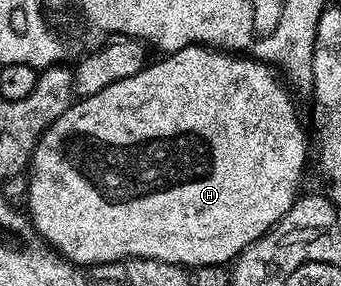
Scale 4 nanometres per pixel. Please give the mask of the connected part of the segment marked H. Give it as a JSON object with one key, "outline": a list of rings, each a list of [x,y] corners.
{"outline":[[[198,44],[186,46],[175,54],[160,59],[160,62],[152,61],[141,72],[125,80],[109,84],[109,88],[93,96],[72,101],[70,108],[39,137],[39,142],[31,153],[27,174],[26,213],[43,241],[56,254],[75,263],[76,267],[90,268],[102,262],[123,262],[135,257],[156,258],[158,261],[173,262],[186,268],[227,264],[238,258],[271,227],[276,226],[285,212],[289,212],[295,199],[300,197],[299,181],[307,166],[307,138],[303,135],[303,126],[299,123],[299,114],[291,99],[292,91],[268,63],[261,62],[258,58],[236,56],[231,52]]]}

